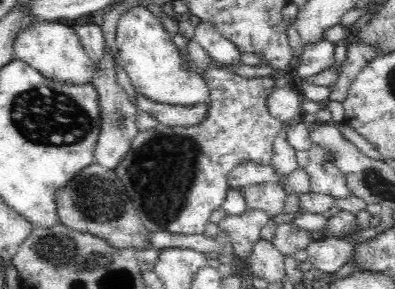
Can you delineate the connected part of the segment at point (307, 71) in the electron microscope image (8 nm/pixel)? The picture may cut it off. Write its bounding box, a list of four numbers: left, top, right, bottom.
[293,39,336,78]

